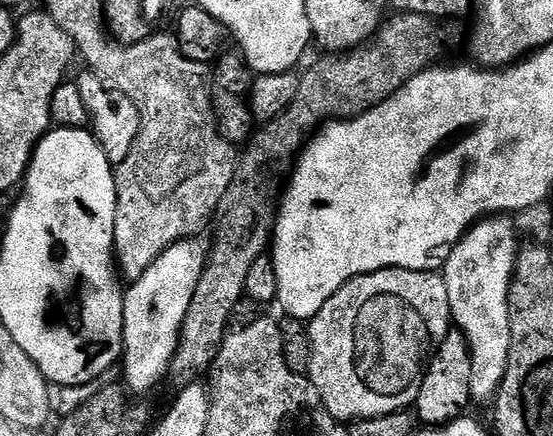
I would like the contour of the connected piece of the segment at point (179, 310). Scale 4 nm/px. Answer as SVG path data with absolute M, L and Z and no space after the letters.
M190 238L187 240L180 240L177 244L172 244L169 249L163 253L160 258L149 267L148 270L143 274L143 278L132 281L128 285L127 291L125 292L125 305L123 306L123 350L121 351L121 358L119 361L120 367L125 367L125 384L124 387L128 389L130 393L138 392L139 395L145 396L148 392L153 392L161 384L161 379L168 377L171 372L171 357L177 352L179 346L179 338L181 337L181 323L183 318L187 318L187 306L191 306L191 298L195 294L195 286L199 286L199 278L203 274L205 269L205 261L207 259L207 248L203 243L200 244L200 239Z

